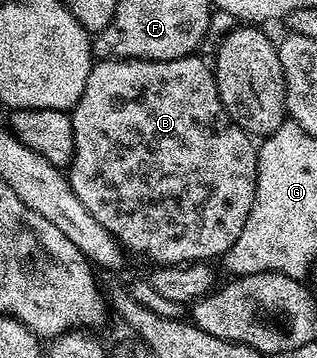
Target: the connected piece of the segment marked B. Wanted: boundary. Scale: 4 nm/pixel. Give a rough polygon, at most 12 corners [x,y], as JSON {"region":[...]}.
{"region":[[101,59],[73,193],[155,265],[241,237],[257,147],[212,64]]}

